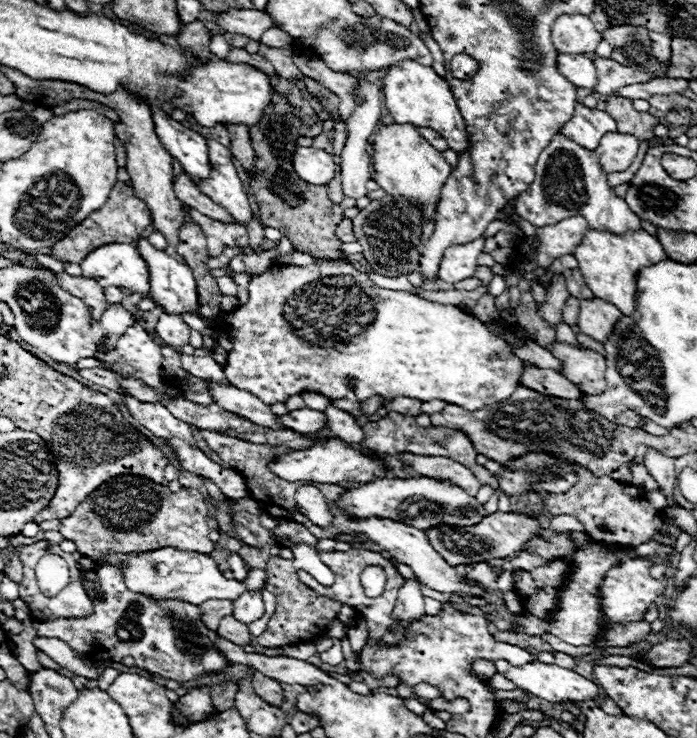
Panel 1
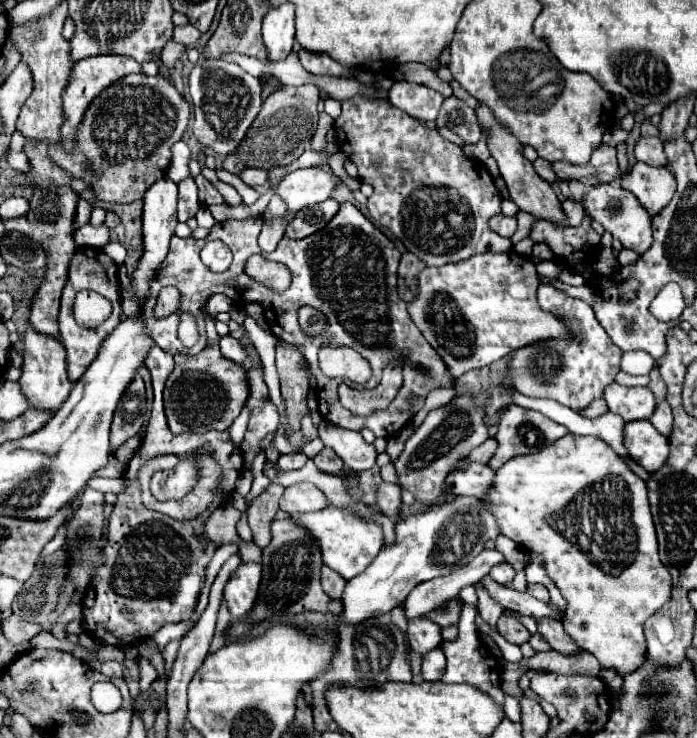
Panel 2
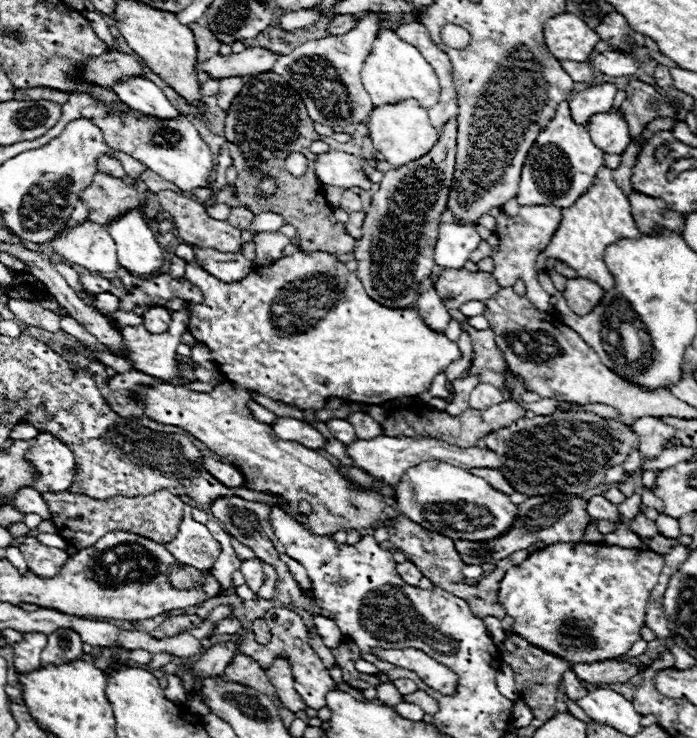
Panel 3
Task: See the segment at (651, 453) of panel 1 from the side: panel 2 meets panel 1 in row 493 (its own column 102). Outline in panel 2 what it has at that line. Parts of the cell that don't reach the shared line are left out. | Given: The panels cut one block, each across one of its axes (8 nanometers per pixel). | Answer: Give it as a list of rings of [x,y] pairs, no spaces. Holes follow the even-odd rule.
[[[108,660],[108,662],[102,662],[102,666],[100,666],[100,672],[104,674],[104,676],[108,676],[108,678],[114,678],[114,676],[122,676],[122,664],[118,664],[118,662],[114,662],[114,660]]]

